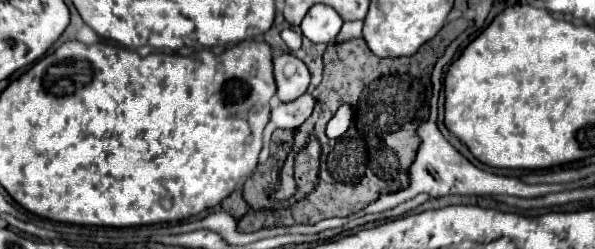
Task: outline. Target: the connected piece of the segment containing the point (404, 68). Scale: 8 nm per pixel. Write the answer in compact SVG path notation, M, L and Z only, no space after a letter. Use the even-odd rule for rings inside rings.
M458 18L452 22L446 22L440 32L428 40L414 56L406 58L378 58L372 54L364 38L346 40L346 42L332 42L328 44L324 52L324 80L316 90L316 100L322 104L324 114L318 118L318 122L312 122L310 128L306 128L306 122L296 130L294 134L294 146L288 154L282 172L280 172L280 188L278 192L296 192L296 184L290 180L292 164L296 152L304 146L304 140L308 140L308 134L316 134L322 140L322 166L320 166L320 182L316 188L292 206L292 210L260 210L260 212L248 212L238 220L240 232L262 230L272 226L292 226L296 222L300 224L316 224L324 218L334 216L350 216L362 208L366 208L370 202L374 202L380 194L398 192L408 186L408 168L416 156L418 148L418 136L416 128L420 122L428 120L430 114L430 72L436 64L436 60L444 54L446 46L470 24L466 18ZM350 104L354 110L354 124L350 124L348 132L336 140L330 140L324 130L332 114L342 106Z

